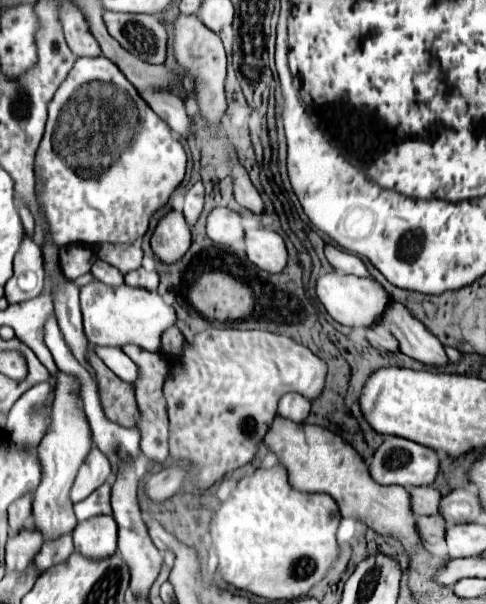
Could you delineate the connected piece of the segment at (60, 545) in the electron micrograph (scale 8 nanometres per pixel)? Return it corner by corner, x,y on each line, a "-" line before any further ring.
64,534
64,538
56,538
56,542
44,542
44,546
40,548
40,554
36,554
36,566
44,572
50,566
64,562
70,554
72,554
74,546
72,546
72,536

